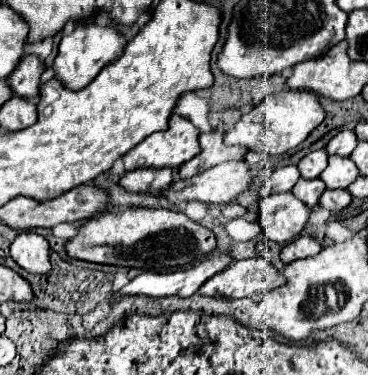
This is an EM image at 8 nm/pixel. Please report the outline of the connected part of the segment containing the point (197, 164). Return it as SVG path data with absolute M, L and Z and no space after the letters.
M221 132L201 134L199 142L201 142L201 152L179 168L179 176L183 180L197 176L197 174L209 170L211 166L217 166L231 158L245 158L245 152L247 152L241 146L225 146Z

